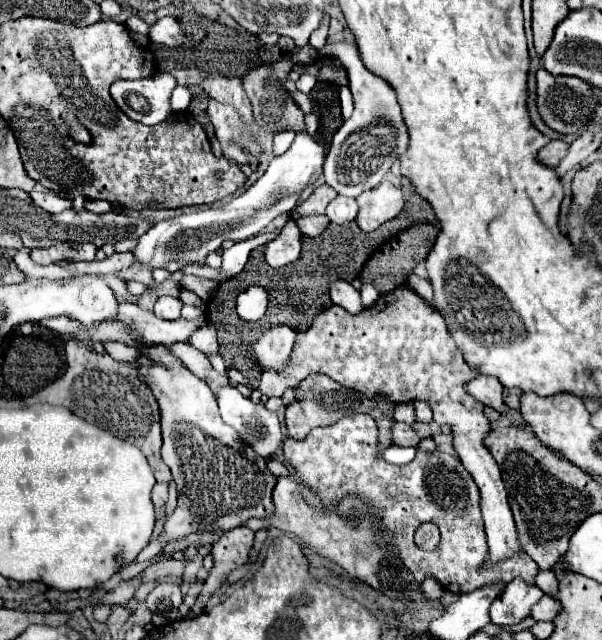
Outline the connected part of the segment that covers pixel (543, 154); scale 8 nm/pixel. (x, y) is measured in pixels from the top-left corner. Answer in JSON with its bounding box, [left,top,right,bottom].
[539,140,569,168]

